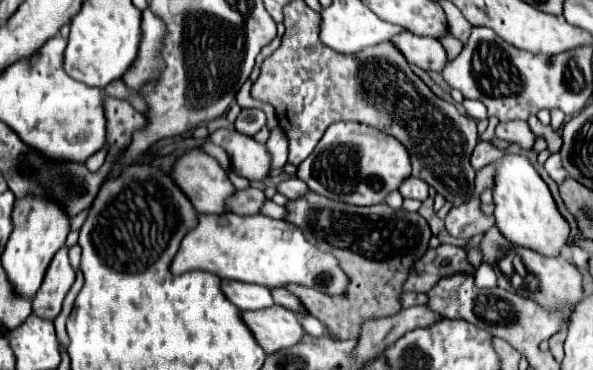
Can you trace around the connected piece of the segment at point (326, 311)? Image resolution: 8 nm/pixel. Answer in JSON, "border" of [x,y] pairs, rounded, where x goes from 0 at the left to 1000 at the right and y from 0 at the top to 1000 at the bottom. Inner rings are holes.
{"border":[[[521,519],[508,541],[491,541],[484,568],[484,600],[504,611],[524,659],[568,692],[575,724],[592,751],[585,795],[565,805],[524,778],[484,773],[484,784],[514,822],[521,849],[528,843],[528,854],[551,881],[558,914],[605,914],[609,876],[616,876],[616,865],[666,854],[680,832],[680,768],[696,730],[696,714],[723,676],[727,622],[713,584],[703,573],[693,578],[680,562],[663,568],[653,551],[619,562],[592,557],[582,546],[551,541],[531,519]]]}

